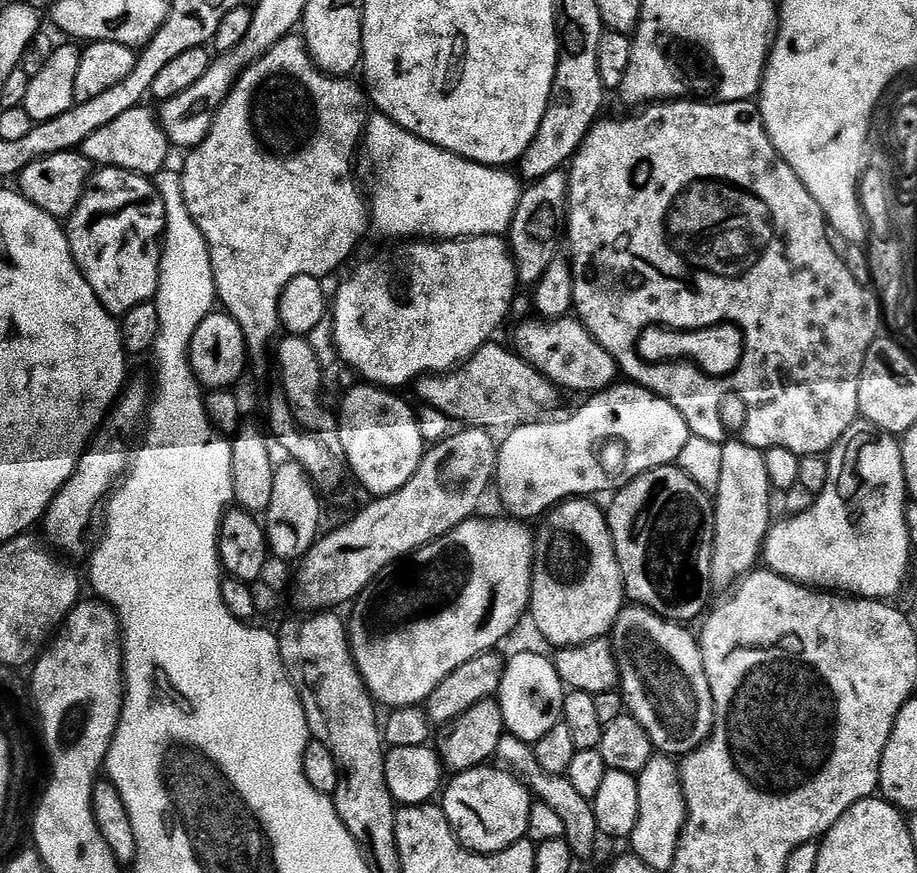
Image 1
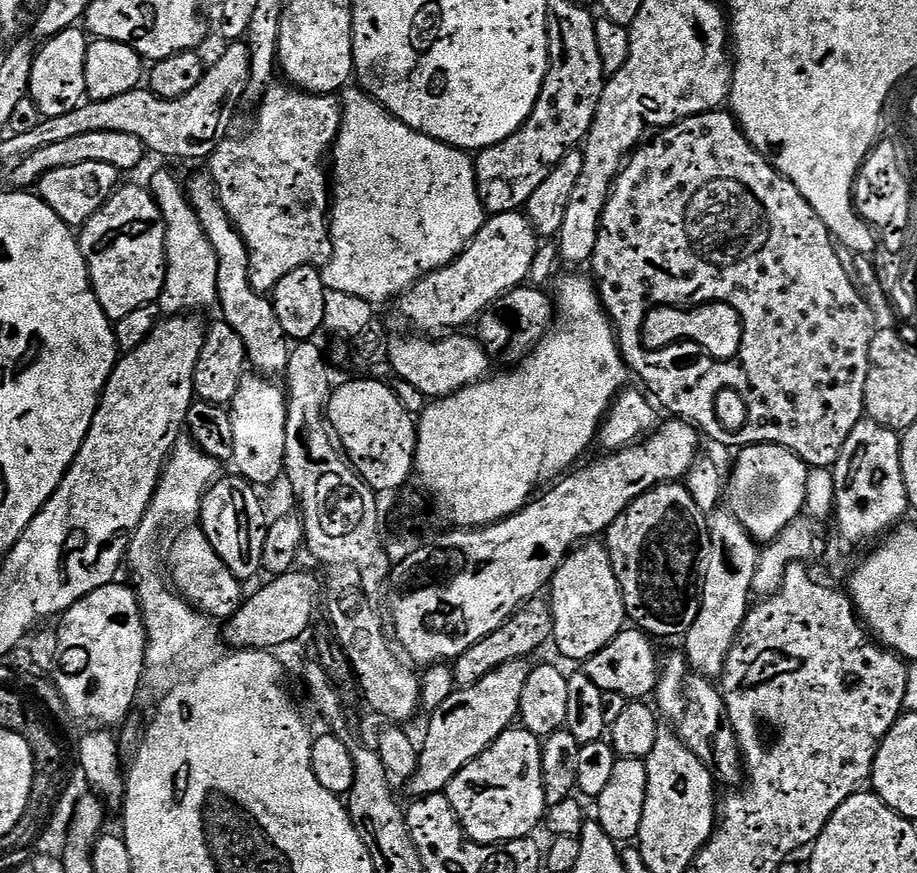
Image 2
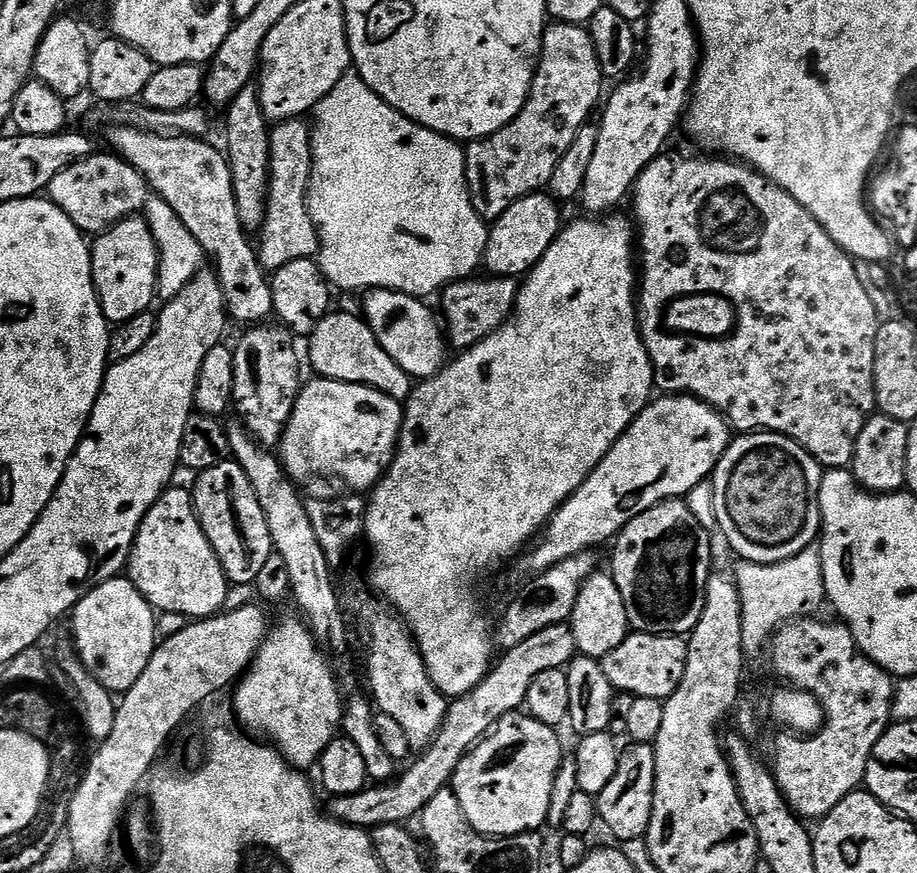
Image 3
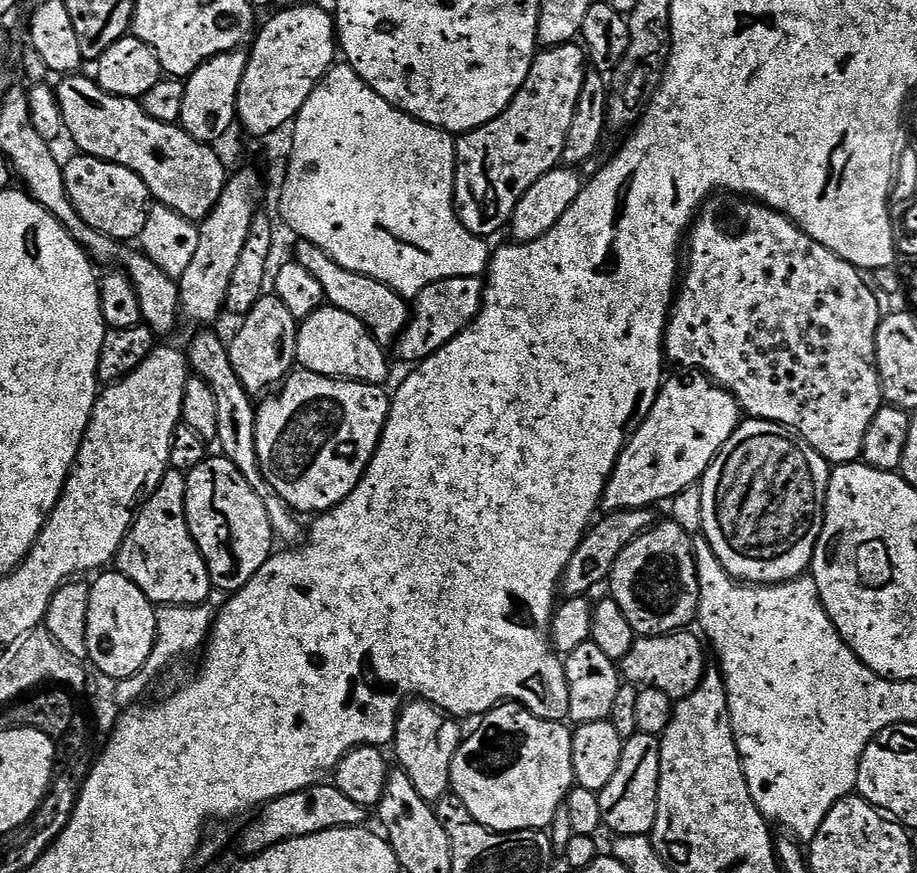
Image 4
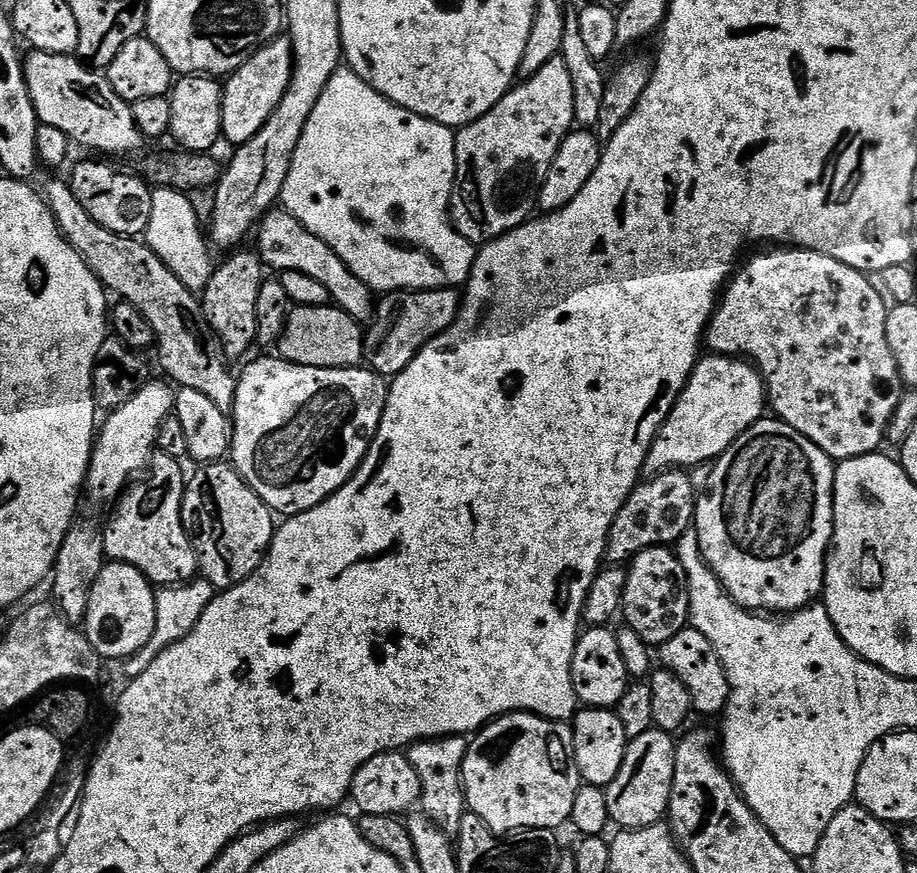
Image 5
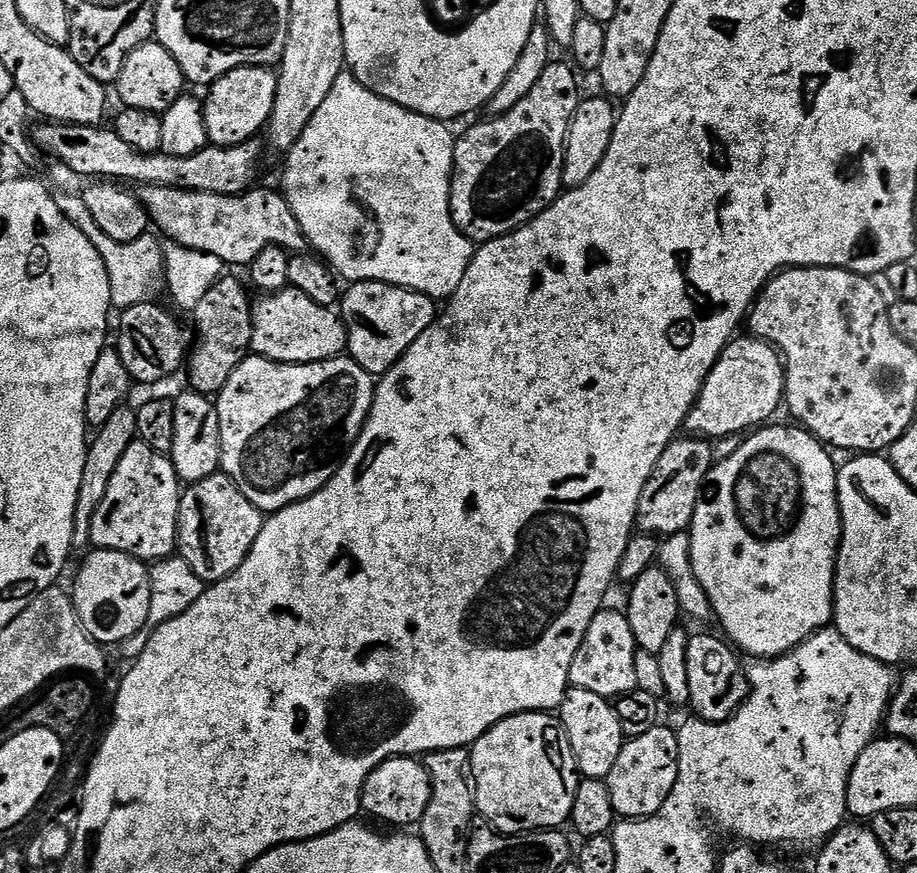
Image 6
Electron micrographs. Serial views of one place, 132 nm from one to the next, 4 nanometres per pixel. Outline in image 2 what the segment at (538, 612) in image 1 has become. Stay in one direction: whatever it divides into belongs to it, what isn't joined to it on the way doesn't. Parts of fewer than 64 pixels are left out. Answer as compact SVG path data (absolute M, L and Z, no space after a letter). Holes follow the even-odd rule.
M585 542L572 549L550 581L552 640L568 660L583 662L606 646L626 627L622 590L614 578L608 549L600 542Z

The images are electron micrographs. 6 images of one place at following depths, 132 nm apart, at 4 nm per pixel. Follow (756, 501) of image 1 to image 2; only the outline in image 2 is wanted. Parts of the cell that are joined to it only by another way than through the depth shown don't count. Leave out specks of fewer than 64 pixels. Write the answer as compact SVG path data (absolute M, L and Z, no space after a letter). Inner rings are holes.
M717 513L714 519L702 562L699 614L682 640L688 664L709 678L723 675L726 658L750 610L748 600L752 598L753 578L760 553L755 540L731 513Z

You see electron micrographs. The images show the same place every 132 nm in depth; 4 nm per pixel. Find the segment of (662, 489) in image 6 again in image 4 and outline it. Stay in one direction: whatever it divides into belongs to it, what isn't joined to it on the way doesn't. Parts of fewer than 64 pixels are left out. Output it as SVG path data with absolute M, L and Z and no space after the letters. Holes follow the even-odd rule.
M628 508L624 512L607 513L603 517L605 520L603 518L597 519L582 538L574 558L564 571L563 595L568 598L588 596L591 593L591 588L598 587L603 580L605 583L612 575L612 567L618 554L622 554L622 550L626 550L626 546L630 546L630 542L634 542L634 538L650 531L658 522L658 516L655 516L654 513L652 508Z

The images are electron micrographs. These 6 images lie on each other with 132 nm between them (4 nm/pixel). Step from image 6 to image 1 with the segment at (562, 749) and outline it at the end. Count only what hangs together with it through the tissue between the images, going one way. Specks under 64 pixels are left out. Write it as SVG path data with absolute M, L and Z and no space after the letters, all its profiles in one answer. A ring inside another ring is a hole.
M503 766L492 767L457 772L442 792L442 807L457 838L465 848L481 854L501 852L525 839L534 803L528 785L515 772Z

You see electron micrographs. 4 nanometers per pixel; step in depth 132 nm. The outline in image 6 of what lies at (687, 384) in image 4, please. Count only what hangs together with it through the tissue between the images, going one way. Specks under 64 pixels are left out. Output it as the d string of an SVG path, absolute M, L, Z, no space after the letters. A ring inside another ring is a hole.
M733 339L710 370L686 421L689 433L701 438L739 436L767 425L785 403L786 365L781 353L766 340Z

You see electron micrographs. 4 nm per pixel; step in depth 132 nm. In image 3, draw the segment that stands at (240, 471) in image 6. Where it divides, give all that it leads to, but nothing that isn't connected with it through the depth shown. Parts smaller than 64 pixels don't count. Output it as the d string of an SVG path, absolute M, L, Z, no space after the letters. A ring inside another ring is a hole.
M312 378L301 387L288 425L280 435L278 459L297 482L307 478L308 460L312 460L318 471L345 480L353 493L364 494L376 487L391 464L403 421L401 401L378 390L364 384Z

